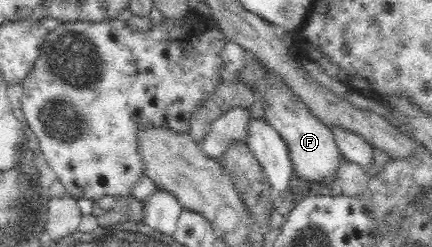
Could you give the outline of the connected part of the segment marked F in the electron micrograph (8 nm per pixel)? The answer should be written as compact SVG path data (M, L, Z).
M244 49L241 66L235 70L239 83L246 86L257 100L263 102L263 120L275 130L287 145L289 161L294 174L303 180L314 182L333 179L337 170L340 150L334 133L329 131L308 109L308 106L293 92L293 89L270 68Z

